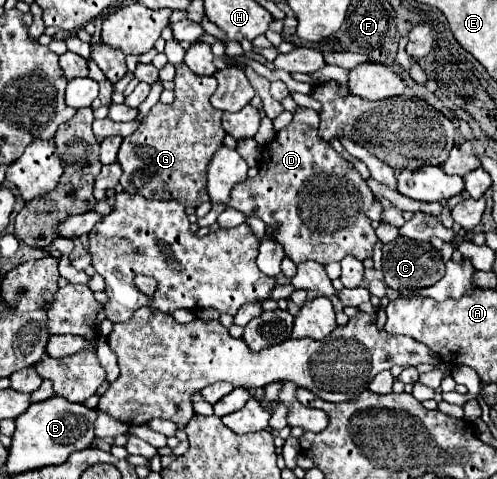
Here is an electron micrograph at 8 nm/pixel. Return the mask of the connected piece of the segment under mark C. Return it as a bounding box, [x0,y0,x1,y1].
[383,237,445,293]

